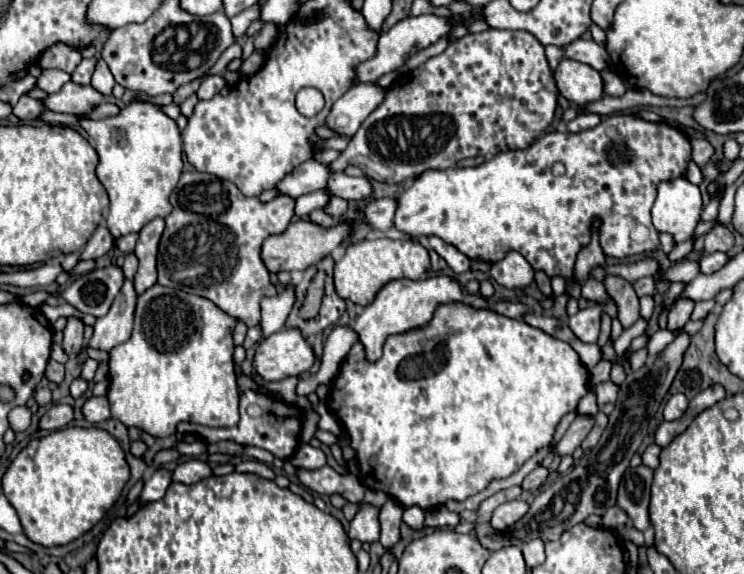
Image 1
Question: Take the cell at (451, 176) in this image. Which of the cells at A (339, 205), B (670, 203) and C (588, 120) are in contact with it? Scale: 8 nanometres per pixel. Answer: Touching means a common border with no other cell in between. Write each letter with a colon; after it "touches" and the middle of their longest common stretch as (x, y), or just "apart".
A: apart
B: touches (655, 199)
C: touches (583, 129)

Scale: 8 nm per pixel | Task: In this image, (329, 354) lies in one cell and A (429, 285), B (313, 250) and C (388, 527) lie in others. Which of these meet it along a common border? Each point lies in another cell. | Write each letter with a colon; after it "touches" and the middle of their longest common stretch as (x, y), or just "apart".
A: touches (356, 332)
B: apart
C: apart

